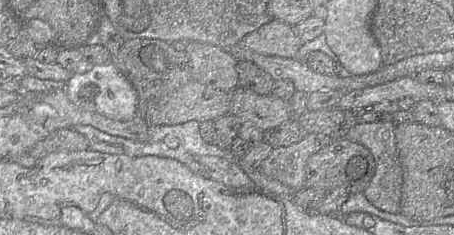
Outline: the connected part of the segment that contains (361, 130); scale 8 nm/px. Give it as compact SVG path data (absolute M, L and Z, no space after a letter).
M389 121L357 123L345 136L352 142L366 147L374 157L376 170L364 191L367 200L377 208L392 214L400 214L400 198L403 185L403 170L395 139L395 124Z

